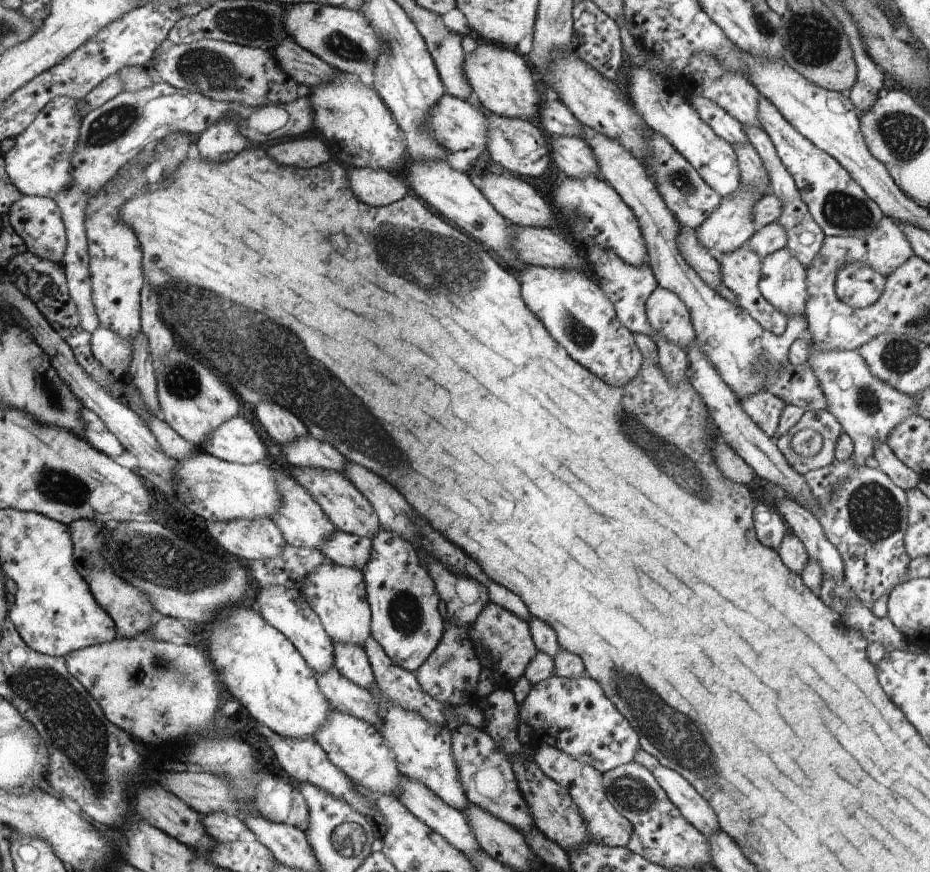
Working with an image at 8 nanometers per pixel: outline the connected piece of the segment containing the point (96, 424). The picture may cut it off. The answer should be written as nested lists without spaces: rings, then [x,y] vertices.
[[[88,407],[80,412],[85,428],[83,437],[96,449],[107,455],[118,456],[125,448],[118,442],[117,436],[105,425],[105,422]]]

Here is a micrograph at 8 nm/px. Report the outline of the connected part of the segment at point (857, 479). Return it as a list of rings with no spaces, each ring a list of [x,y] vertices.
[[[853,456],[844,462],[835,458],[828,466],[808,471],[804,476],[819,502],[819,510],[812,514],[818,519],[828,540],[839,550],[845,566],[844,578],[854,589],[859,600],[871,605],[884,592],[890,592],[898,582],[902,583],[900,580],[907,580],[903,575],[911,558],[903,541],[909,511],[905,490],[896,486],[879,468],[871,468],[865,464],[856,468]]]

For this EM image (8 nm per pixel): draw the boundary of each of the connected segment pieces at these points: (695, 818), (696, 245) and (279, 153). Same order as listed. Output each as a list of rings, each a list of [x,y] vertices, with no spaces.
[[[644,749],[638,752],[634,761],[652,772],[674,806],[696,830],[706,837],[713,832],[722,831],[713,808],[683,776],[665,767],[657,758],[654,758],[654,755]]]
[[[682,229],[678,234],[678,250],[685,261],[709,284],[714,290],[722,285],[721,272],[718,261],[710,250],[699,243],[693,230]]]
[[[294,138],[288,142],[274,144],[266,150],[270,158],[276,158],[276,162],[290,164],[290,166],[302,166],[312,168],[330,161],[329,149],[320,138]]]

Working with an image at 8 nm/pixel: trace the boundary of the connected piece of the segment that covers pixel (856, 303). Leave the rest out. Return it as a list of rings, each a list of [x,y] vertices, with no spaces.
[[[862,263],[846,265],[835,278],[835,293],[848,306],[863,309],[880,298],[886,278]]]

